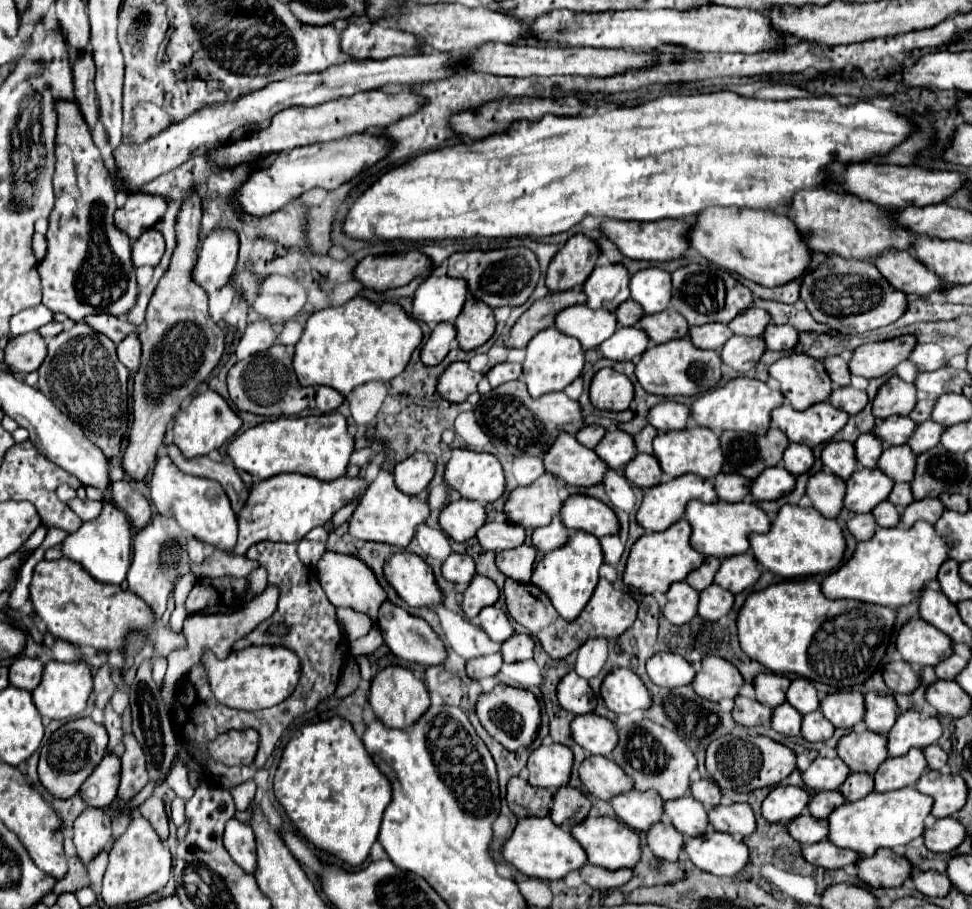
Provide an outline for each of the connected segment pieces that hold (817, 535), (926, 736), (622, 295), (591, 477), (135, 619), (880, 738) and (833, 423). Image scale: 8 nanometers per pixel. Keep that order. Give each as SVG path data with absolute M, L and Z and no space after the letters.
M785 504L779 508L771 530L765 534L749 534L749 546L757 562L781 578L797 578L807 574L831 572L839 566L845 550L845 538L835 520L821 516L815 508L799 508Z
M909 710L901 714L887 732L887 752L889 756L903 756L909 748L925 748L937 742L939 736L941 724L937 718Z
M609 264L609 266L595 268L591 272L591 276L583 282L583 292L587 294L587 306L589 308L593 308L593 310L603 308L603 310L613 312L621 302L625 302L629 298L629 274L627 274L627 268L621 266L621 264Z
M561 432L543 454L543 466L545 472L565 480L569 486L595 486L607 472L607 466L597 454L567 432Z
M69 558L41 560L33 570L29 594L35 614L47 624L47 630L55 638L67 640L71 644L93 646L95 650L109 652L121 648L129 630L145 630L155 654L159 656L167 656L171 650L185 644L183 634L173 634L169 626L155 626L153 612L133 592L93 580L93 576L89 576L81 564Z
M849 732L839 738L837 754L851 772L873 774L887 758L885 736L875 732Z
M829 402L813 404L803 412L783 404L771 412L771 422L789 438L789 442L799 442L809 448L831 440L833 434L845 426L847 418L845 412L833 408Z

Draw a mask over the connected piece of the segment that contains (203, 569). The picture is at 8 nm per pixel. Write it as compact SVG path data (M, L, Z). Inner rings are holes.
M215 550L211 556L207 556L201 564L189 562L189 570L199 578L199 576L235 576L235 578L247 578L253 570L257 570L259 564L245 558L245 556L229 556L225 552Z

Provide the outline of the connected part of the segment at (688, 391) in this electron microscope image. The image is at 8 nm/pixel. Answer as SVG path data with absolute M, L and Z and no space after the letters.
M689 338L669 340L665 344L651 346L643 352L641 360L635 364L635 376L639 384L657 396L699 396L715 388L721 380L721 358L715 350L699 350L691 344Z

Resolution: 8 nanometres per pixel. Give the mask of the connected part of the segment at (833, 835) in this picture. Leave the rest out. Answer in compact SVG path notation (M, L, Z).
M901 788L891 792L871 792L857 802L845 802L835 808L827 822L827 840L839 848L849 848L861 856L873 856L877 848L893 848L899 844L909 844L919 838L925 830L925 818L929 816L933 800L915 788Z

